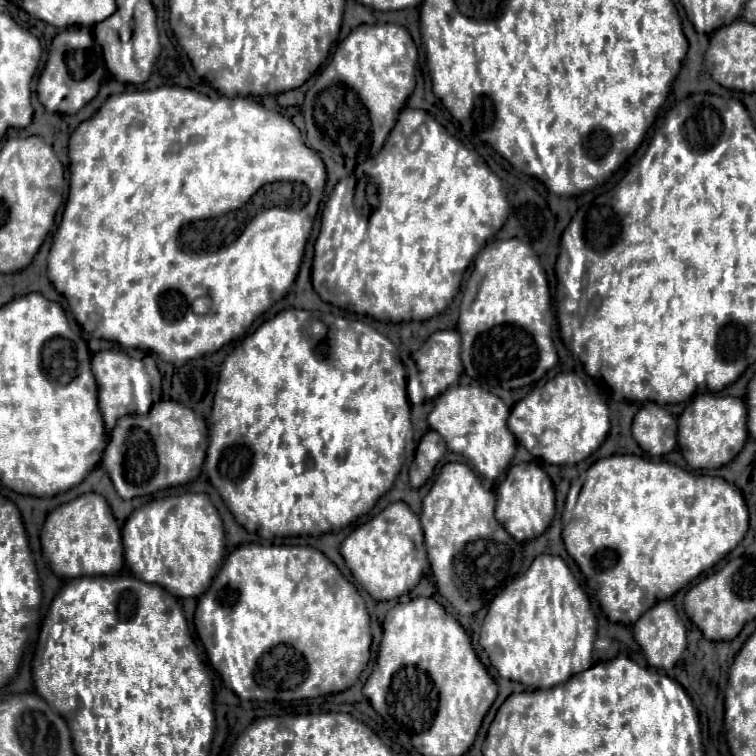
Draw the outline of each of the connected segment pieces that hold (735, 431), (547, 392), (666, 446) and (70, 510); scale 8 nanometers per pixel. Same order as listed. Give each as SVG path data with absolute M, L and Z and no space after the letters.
M700 394L678 418L678 446L692 468L720 468L732 462L744 448L746 438L746 404L734 396Z
M562 372L512 408L508 428L532 456L548 464L572 466L600 448L610 430L610 414L606 402L592 394L576 374Z
M646 402L634 416L632 436L644 452L668 454L676 448L676 418L666 408Z
M82 494L54 508L42 526L40 542L54 574L62 578L78 578L86 574L114 576L124 566L120 528L100 494Z

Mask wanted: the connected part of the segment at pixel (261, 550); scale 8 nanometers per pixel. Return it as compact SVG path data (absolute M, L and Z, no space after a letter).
M260 543L238 546L224 560L207 591L208 600L198 600L194 626L212 668L240 700L302 700L342 692L356 684L368 664L372 634L364 598L316 548Z

